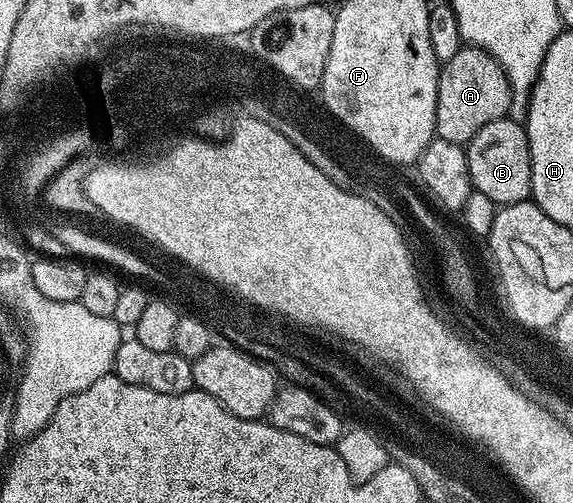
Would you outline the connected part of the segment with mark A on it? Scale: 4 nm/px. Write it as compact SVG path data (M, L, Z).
M464 46L458 51L456 58L441 65L434 123L437 139L465 146L476 134L476 130L480 130L480 126L488 126L488 122L503 119L510 111L510 83L502 67L488 52Z

